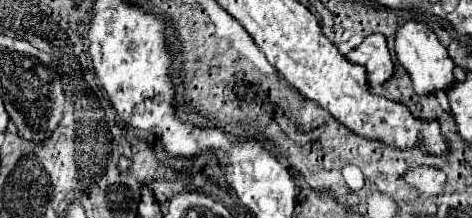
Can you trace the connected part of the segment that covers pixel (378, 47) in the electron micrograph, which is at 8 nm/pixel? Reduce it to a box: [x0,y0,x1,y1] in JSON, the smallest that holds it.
[347,34,393,86]

